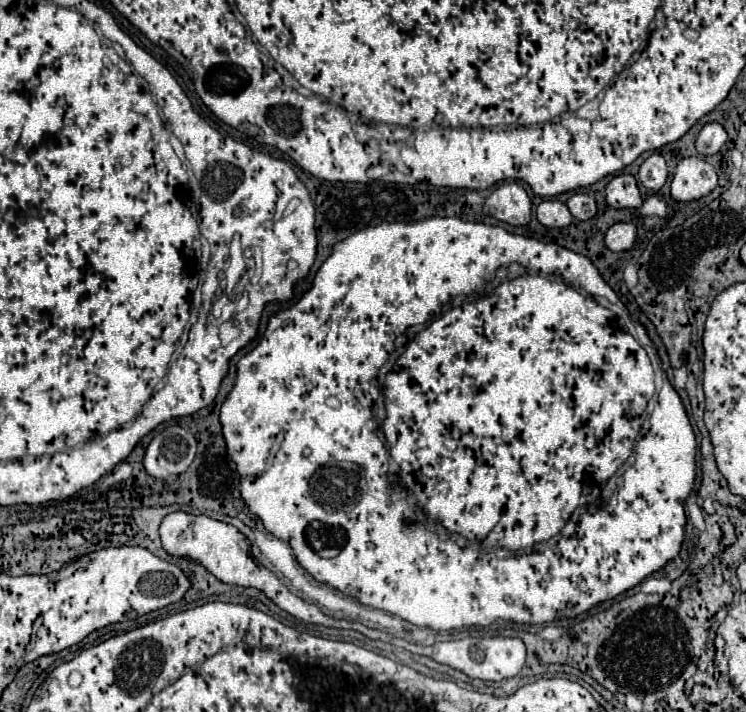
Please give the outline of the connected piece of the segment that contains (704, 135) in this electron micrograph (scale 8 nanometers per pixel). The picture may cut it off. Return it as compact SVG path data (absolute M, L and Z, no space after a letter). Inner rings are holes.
M707 123L695 141L695 149L701 155L715 155L727 141L727 133L719 123Z

